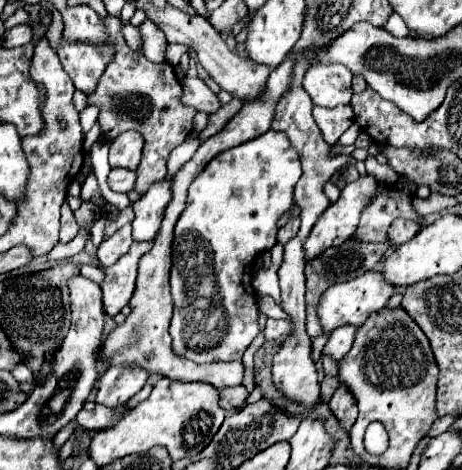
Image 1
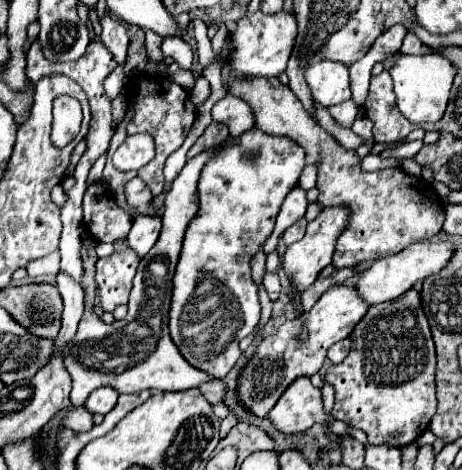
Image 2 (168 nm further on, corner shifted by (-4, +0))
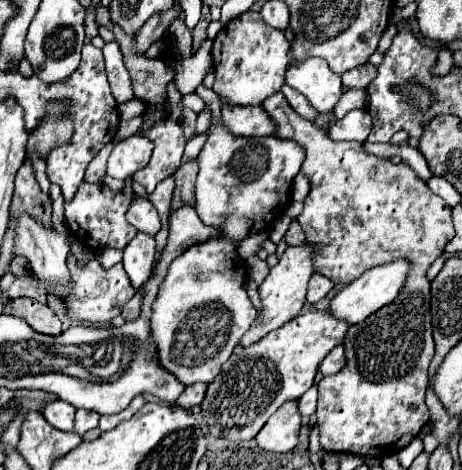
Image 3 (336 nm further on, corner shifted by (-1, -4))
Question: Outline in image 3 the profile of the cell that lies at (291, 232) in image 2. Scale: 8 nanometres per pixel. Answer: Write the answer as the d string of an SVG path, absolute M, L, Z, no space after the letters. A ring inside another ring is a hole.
M296 220L290 224L290 228L288 228L284 240L286 240L288 246L298 246L298 244L304 244L304 242L306 242L304 230L302 230L302 226L300 226Z

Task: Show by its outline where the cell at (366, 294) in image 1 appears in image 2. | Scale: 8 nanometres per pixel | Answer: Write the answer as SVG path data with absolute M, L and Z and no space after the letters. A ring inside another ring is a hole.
M333 286L329 288L319 302L309 310L303 312L295 320L287 320L285 324L279 326L279 330L271 336L265 336L257 348L255 354L245 362L239 382L237 382L237 400L243 404L253 416L265 418L269 410L277 404L279 396L285 392L285 388L295 382L295 378L311 378L317 374L325 362L327 348L339 340L349 338L357 322L365 316L367 304L357 296L355 288L345 288L345 286ZM303 326L309 328L307 338L301 340ZM279 372L281 372L281 382L279 382Z

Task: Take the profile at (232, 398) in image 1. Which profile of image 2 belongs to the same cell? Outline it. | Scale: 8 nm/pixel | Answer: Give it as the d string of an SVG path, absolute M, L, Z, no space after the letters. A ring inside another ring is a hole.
M211 380L211 382L203 382L197 386L199 392L203 392L203 396L207 398L207 402L211 404L219 404L225 396L225 382L223 380Z

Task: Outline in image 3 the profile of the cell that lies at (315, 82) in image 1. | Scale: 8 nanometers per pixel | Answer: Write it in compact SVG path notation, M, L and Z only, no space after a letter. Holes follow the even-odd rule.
M308 58L302 64L292 64L286 72L286 84L302 92L322 114L330 112L342 96L340 76L334 74L322 58Z

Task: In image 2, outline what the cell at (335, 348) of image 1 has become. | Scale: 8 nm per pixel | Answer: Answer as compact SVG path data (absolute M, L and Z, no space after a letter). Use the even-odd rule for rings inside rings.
M347 338L347 340L341 340L341 342L333 344L333 346L329 348L329 352L327 352L327 358L329 358L333 364L339 364L339 362L345 360L345 356L349 354L349 350L351 350L351 340Z

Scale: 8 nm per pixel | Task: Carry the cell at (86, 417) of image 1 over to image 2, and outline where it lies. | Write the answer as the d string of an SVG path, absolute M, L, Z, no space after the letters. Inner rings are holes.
M79 406L79 408L67 410L61 424L69 430L75 430L75 432L87 432L93 428L93 416L83 406Z

